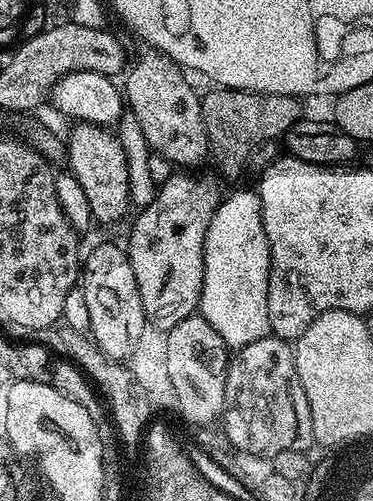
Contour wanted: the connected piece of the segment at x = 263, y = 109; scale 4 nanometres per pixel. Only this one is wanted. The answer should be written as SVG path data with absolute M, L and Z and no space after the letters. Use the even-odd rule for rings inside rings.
M215 87L212 91L201 97L201 110L203 114L204 126L207 132L209 151L216 162L215 169L225 182L236 181L240 174L245 171L245 162L257 144L268 139L279 139L283 137L288 130L300 120L301 101L295 95L272 94L272 93L254 93L252 91L235 87Z

